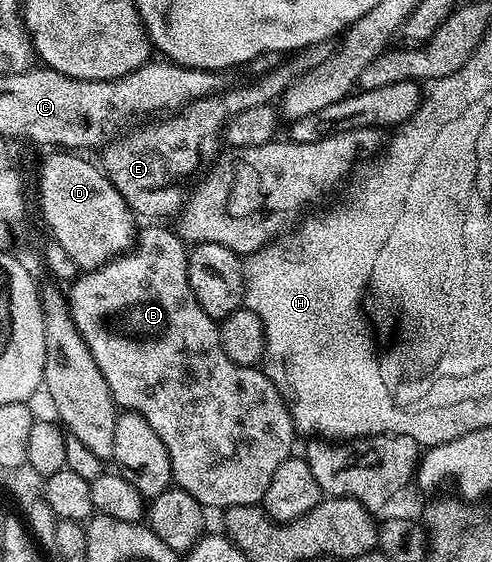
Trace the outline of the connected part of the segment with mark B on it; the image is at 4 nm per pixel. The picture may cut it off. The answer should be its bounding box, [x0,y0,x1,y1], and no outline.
[68,225,296,511]

